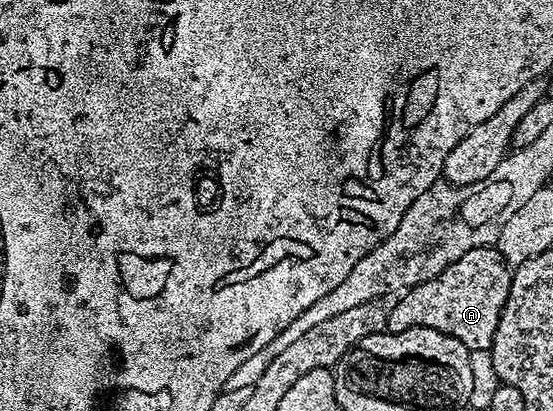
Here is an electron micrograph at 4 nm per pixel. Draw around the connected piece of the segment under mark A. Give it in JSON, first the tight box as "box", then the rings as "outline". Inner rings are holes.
{"box":[387,246,512,352],"outline":[[[488,246],[469,250],[469,254],[461,254],[457,262],[453,262],[444,272],[437,274],[435,279],[426,280],[406,289],[396,299],[400,300],[395,305],[390,305],[387,313],[387,331],[404,332],[410,328],[432,328],[457,338],[457,342],[464,344],[468,352],[488,350],[497,334],[497,322],[501,318],[501,310],[509,298],[512,275],[512,269],[497,247]]]}

